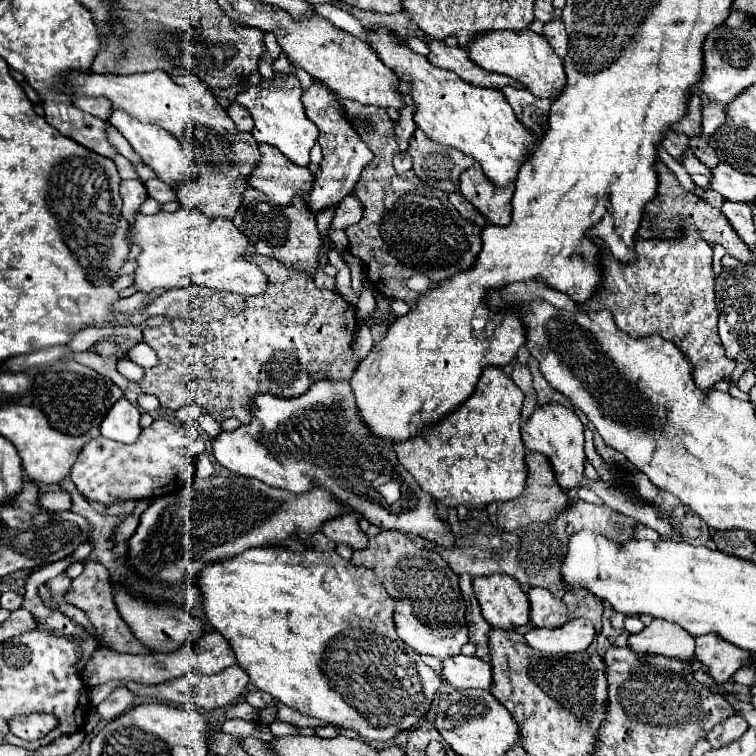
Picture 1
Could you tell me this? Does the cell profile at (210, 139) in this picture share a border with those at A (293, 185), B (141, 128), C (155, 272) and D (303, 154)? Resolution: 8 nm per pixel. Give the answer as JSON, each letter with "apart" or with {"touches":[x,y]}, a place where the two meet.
{"A":{"touches":[256,164]},"B":{"touches":[169,132]},"C":{"touches":[205,213]},"D":{"touches":[254,138]}}

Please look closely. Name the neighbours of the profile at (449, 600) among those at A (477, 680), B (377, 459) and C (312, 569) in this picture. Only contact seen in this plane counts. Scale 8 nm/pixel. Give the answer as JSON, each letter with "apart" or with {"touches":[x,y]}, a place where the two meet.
{"A":{"touches":[450,656]},"B":{"touches":[400,532]},"C":{"touches":[393,602]}}

